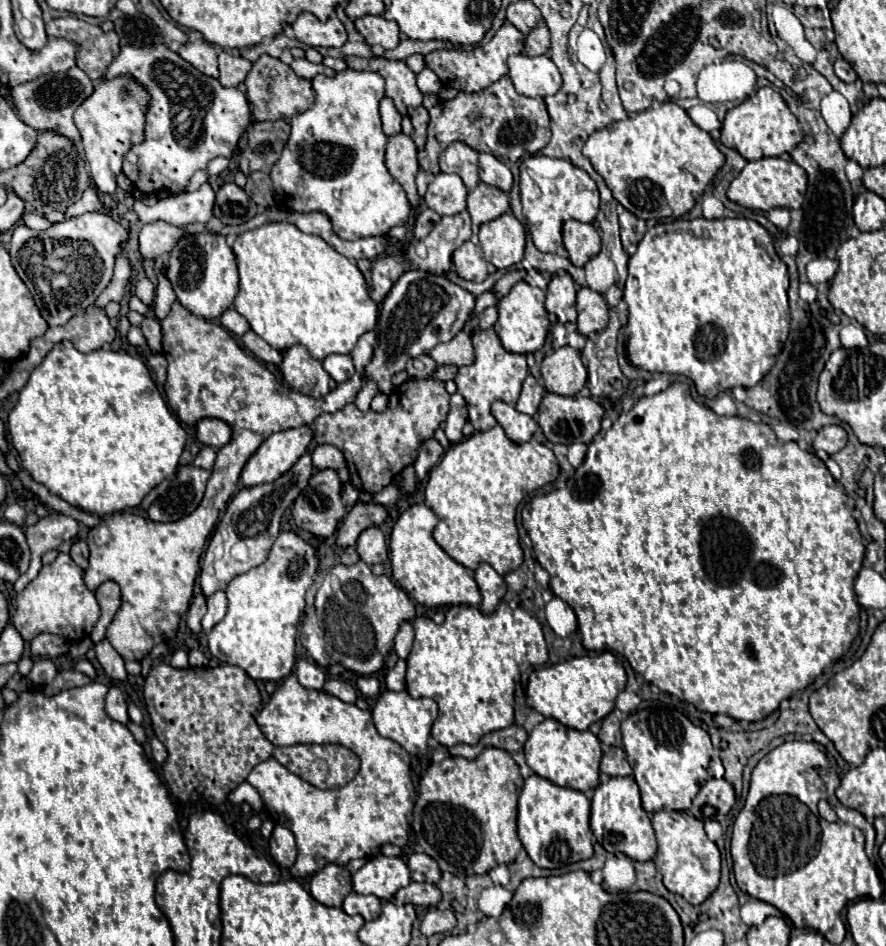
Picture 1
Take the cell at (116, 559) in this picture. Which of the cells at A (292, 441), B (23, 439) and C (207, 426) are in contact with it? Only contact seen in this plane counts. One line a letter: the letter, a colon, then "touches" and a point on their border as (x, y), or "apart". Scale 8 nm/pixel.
A: touches (261, 444)
B: touches (175, 414)
C: touches (223, 422)

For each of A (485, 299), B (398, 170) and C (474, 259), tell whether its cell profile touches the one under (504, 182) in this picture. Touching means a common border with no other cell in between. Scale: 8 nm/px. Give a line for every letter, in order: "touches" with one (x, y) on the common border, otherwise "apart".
A: apart
B: apart
C: apart

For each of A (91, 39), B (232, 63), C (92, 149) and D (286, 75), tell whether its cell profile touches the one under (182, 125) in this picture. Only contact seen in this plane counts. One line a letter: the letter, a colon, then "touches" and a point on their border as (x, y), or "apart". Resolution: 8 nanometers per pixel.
A: touches (110, 62)
B: touches (227, 86)
C: touches (144, 112)
D: touches (248, 102)

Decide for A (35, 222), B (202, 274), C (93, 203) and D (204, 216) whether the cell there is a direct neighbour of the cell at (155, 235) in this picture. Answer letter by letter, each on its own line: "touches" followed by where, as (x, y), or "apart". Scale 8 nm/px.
A: apart
B: touches (175, 243)
C: apart
D: touches (166, 222)

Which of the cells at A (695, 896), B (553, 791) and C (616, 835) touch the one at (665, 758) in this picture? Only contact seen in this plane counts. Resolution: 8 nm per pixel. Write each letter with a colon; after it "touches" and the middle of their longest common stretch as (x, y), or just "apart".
A: touches (669, 810)
B: apart
C: touches (640, 796)

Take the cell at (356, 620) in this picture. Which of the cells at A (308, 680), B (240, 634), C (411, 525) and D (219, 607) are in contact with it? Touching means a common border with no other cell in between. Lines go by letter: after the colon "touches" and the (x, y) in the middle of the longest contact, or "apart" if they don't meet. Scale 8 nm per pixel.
A: touches (316, 663)
B: touches (298, 627)
C: touches (402, 589)
D: apart

